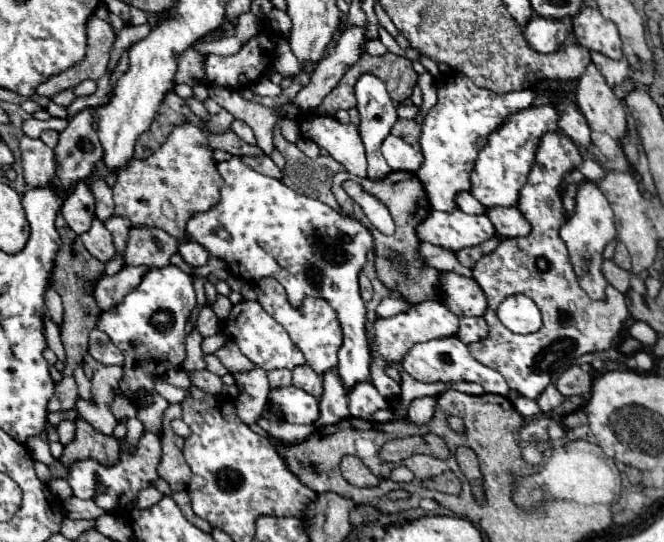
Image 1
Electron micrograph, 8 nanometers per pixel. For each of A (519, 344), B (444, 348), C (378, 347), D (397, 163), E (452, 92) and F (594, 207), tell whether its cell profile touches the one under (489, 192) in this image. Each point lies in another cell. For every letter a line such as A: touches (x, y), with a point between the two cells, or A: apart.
A: touches (533, 164)
B: apart
C: apart
D: apart
E: touches (488, 136)
F: apart

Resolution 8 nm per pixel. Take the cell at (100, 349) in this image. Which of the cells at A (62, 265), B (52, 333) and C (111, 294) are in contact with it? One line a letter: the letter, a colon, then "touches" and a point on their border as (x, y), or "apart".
A: touches (87, 340)
B: apart
C: apart

